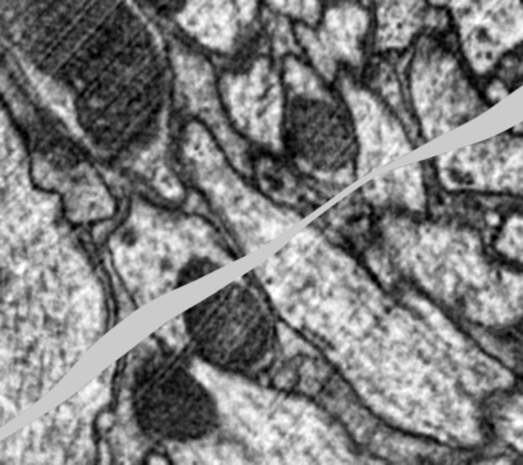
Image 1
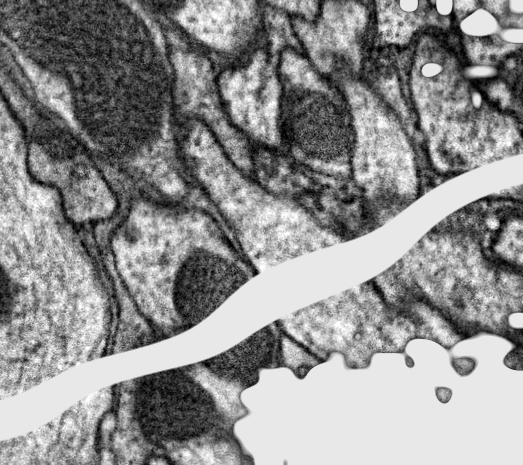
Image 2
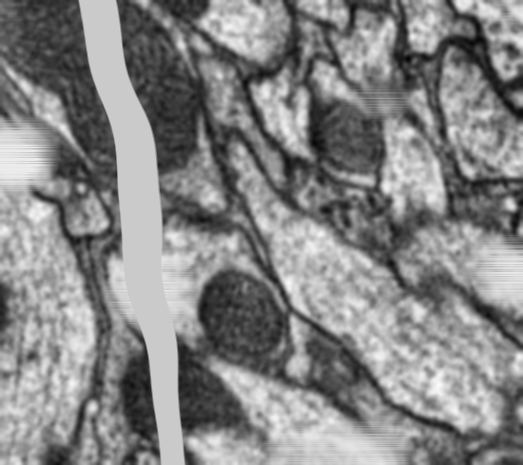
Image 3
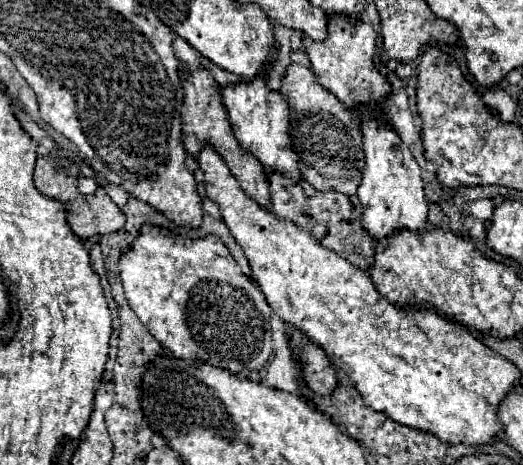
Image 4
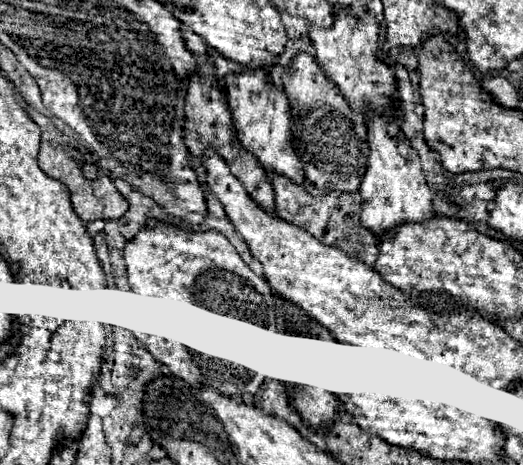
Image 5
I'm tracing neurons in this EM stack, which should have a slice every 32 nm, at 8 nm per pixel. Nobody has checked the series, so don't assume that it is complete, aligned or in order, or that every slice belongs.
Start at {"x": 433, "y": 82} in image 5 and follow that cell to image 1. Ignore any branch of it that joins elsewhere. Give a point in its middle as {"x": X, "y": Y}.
{"x": 473, "y": 152}

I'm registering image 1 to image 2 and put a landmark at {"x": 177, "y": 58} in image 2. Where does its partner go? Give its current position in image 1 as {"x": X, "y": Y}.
{"x": 178, "y": 61}

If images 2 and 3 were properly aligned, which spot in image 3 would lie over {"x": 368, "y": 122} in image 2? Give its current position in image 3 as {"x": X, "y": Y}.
{"x": 395, "y": 132}

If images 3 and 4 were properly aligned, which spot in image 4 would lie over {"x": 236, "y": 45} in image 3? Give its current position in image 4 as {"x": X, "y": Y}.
{"x": 215, "y": 50}

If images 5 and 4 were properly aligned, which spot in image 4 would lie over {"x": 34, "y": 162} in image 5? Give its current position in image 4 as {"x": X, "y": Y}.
{"x": 30, "y": 181}

